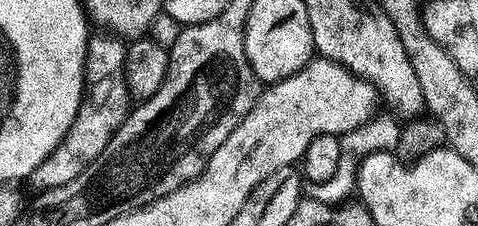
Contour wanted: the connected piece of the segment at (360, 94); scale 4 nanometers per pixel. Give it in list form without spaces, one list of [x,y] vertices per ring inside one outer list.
[[[312,58],[292,76],[268,83],[260,91],[259,101],[232,127],[229,138],[220,141],[217,150],[235,148],[235,152],[243,152],[247,148],[247,188],[253,190],[273,170],[302,161],[313,138],[339,136],[366,124],[376,111],[375,96],[377,100],[376,89],[347,68],[331,60]]]

